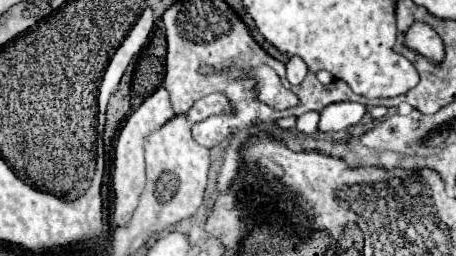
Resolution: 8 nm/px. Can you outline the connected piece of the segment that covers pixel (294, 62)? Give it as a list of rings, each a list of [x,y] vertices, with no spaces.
[[[291,57],[289,59],[289,63],[287,63],[287,79],[289,79],[291,85],[299,85],[305,79],[307,71],[309,69],[307,69],[307,65],[305,65],[305,61],[301,57]]]

